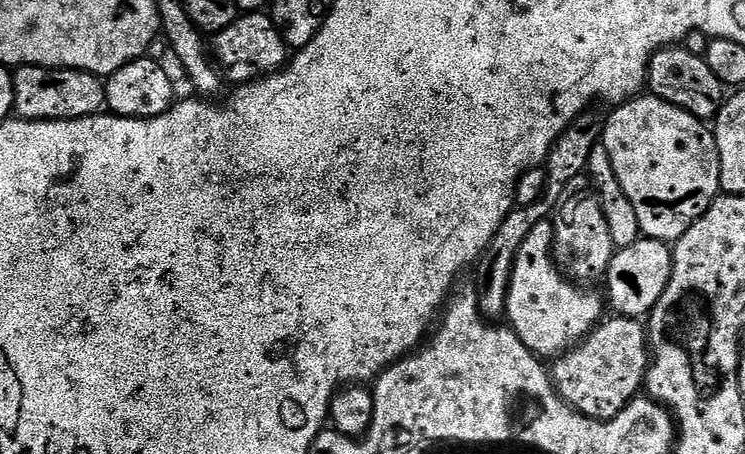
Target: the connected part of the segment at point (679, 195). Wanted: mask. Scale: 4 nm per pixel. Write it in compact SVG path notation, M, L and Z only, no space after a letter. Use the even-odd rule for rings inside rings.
M651 94L626 100L611 112L604 121L602 148L638 214L641 233L650 240L680 240L722 192L715 131L694 114Z

